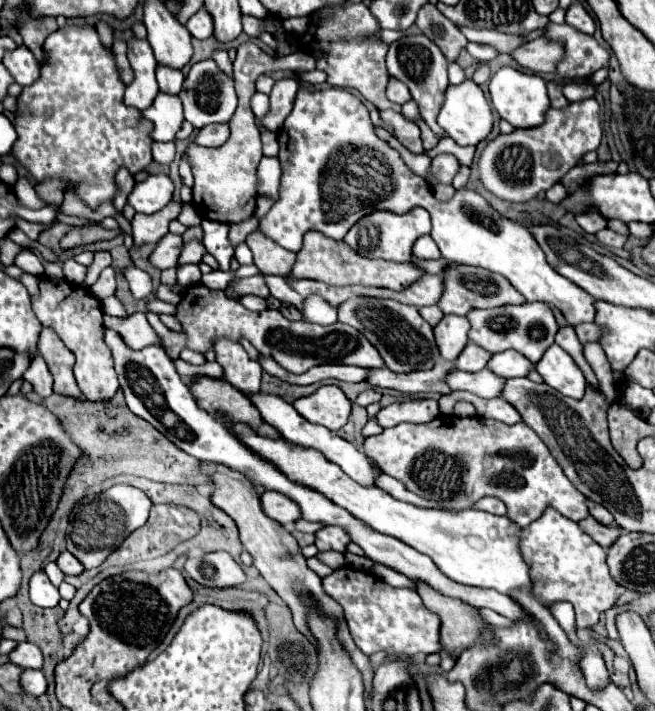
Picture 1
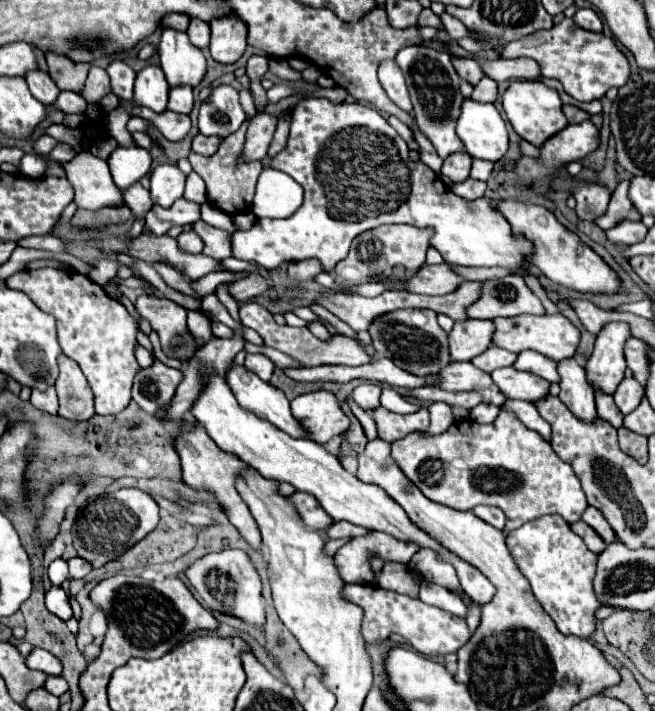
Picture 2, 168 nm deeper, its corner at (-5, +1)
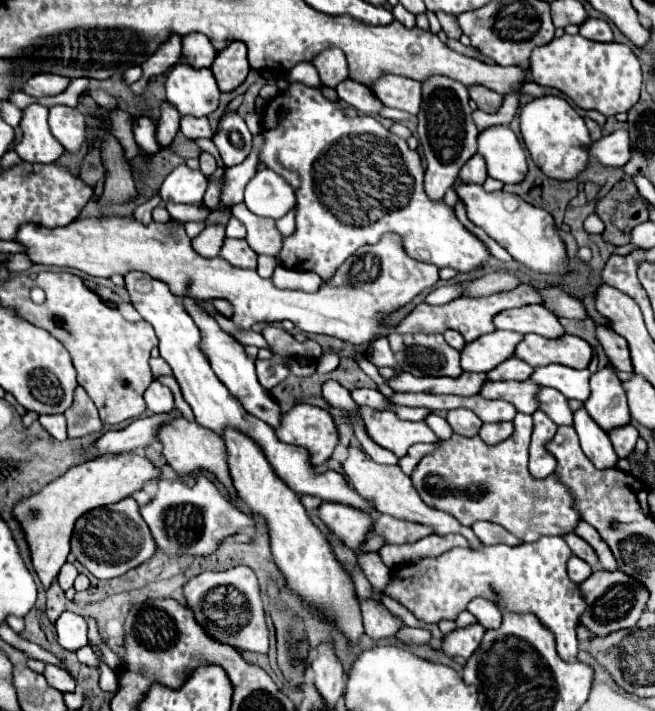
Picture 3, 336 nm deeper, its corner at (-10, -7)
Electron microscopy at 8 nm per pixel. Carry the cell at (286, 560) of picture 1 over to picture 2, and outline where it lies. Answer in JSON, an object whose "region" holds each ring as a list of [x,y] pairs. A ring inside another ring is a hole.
{"region":[[[197,426],[191,432],[181,432],[175,440],[175,448],[181,456],[181,468],[183,468],[183,482],[189,484],[195,490],[207,490],[209,494],[213,494],[217,498],[217,502],[221,504],[221,508],[225,510],[229,522],[241,532],[241,536],[249,542],[251,548],[259,550],[261,548],[261,532],[257,530],[257,522],[253,518],[253,514],[249,512],[247,504],[241,500],[239,492],[235,490],[235,482],[241,470],[247,470],[249,466],[243,464],[237,456],[223,452],[211,438],[209,434]]]}

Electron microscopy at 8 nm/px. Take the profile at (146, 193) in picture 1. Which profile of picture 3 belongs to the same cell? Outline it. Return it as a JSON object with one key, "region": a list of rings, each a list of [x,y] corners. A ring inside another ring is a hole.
{"region":[[[180,164],[166,176],[160,188],[160,196],[164,204],[166,202],[192,204],[192,202],[202,202],[206,188],[208,188],[208,178],[200,170],[190,170],[186,164]]]}

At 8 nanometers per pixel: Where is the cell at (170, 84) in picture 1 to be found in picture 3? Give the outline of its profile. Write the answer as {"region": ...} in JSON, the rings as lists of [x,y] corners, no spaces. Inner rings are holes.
{"region":[[[184,116],[180,120],[180,130],[184,132],[186,138],[198,140],[198,138],[212,138],[214,132],[208,124],[208,118],[194,118],[194,116]]]}

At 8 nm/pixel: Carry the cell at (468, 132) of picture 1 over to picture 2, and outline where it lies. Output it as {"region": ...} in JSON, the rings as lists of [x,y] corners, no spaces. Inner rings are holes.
{"region":[[[465,98],[461,104],[461,114],[457,118],[457,136],[465,144],[465,152],[473,158],[483,158],[497,162],[507,152],[507,128],[489,102],[477,102]]]}

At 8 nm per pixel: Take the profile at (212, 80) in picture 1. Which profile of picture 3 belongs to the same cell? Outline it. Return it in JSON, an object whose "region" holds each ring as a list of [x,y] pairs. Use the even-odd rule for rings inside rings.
{"region":[[[224,114],[218,132],[214,134],[214,144],[226,168],[244,162],[252,150],[252,134],[244,118],[240,114]]]}

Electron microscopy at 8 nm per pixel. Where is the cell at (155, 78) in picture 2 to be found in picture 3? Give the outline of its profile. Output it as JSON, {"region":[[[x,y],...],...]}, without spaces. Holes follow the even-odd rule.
{"region":[[[170,102],[162,104],[162,114],[158,120],[158,130],[156,130],[156,142],[160,144],[160,148],[168,148],[176,136],[180,128],[180,116],[174,110],[174,106]]]}

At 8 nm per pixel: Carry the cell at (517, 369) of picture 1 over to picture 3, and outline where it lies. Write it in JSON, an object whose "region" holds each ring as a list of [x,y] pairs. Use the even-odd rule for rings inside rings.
{"region":[[[550,364],[536,368],[532,380],[542,386],[556,388],[566,398],[576,398],[580,402],[586,402],[586,398],[590,396],[590,386],[588,386],[590,370],[574,370],[574,368]]]}

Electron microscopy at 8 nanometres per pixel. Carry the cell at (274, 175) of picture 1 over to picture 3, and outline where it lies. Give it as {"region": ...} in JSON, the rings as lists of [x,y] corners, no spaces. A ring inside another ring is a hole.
{"region":[[[294,210],[288,212],[284,218],[276,220],[276,226],[278,226],[278,230],[280,230],[284,236],[294,234],[294,230],[296,230],[296,224],[294,224]]]}

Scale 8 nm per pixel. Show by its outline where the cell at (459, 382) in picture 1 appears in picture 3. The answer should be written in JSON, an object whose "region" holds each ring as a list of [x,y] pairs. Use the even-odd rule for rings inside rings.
{"region":[[[542,388],[538,400],[540,400],[540,410],[546,412],[556,424],[568,424],[568,426],[574,424],[574,418],[572,418],[574,412],[568,406],[568,398],[562,396],[558,390]]]}

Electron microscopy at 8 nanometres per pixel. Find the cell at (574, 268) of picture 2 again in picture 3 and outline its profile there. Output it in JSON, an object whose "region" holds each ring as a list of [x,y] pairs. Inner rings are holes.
{"region":[[[454,182],[454,192],[462,200],[466,208],[466,216],[472,224],[480,226],[490,238],[494,238],[514,260],[522,262],[524,266],[546,272],[546,274],[564,274],[568,272],[568,256],[566,248],[558,236],[558,230],[554,226],[554,218],[544,210],[530,206],[516,194],[508,192],[484,192],[480,184],[466,184],[466,182]]]}

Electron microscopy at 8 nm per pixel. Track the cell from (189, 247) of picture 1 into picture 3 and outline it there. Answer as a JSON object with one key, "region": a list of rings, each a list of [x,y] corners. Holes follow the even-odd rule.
{"region":[[[232,238],[224,240],[220,256],[238,268],[256,268],[258,258],[258,254],[248,246],[246,240],[232,240]]]}

